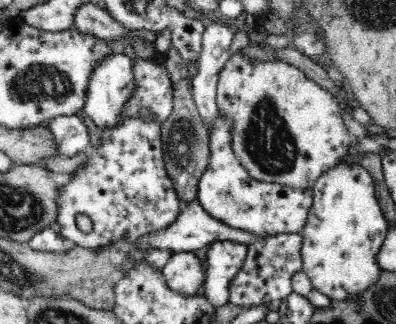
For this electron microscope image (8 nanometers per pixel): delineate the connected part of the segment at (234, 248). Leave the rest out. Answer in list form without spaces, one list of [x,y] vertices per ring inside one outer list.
[[[234,240],[211,243],[207,251],[207,267],[202,291],[216,307],[230,302],[231,280],[247,260],[246,244]]]

